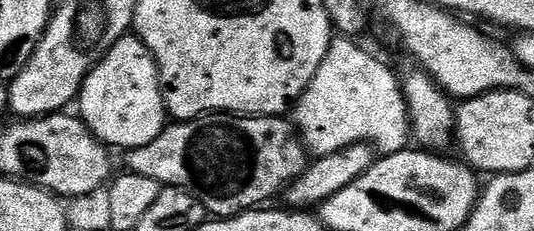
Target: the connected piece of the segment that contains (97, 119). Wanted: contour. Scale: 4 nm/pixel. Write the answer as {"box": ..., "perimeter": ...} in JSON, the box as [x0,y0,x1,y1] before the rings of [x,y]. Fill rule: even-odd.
{"box":[77,36,168,152],"perimeter":[[[137,36],[116,40],[116,44],[112,44],[107,54],[90,69],[82,91],[78,93],[77,106],[77,113],[95,138],[107,147],[119,146],[122,152],[152,144],[168,125],[158,66],[150,49]]]}

